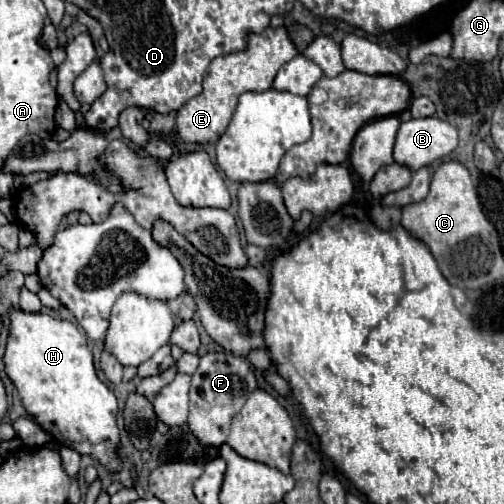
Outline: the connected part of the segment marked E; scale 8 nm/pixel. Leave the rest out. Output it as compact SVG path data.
M266 27L262 33L248 37L248 49L238 53L228 53L212 59L204 75L204 91L190 99L176 115L178 135L188 143L216 143L226 131L232 113L236 109L238 97L246 91L268 91L276 77L276 71L298 55L284 27Z

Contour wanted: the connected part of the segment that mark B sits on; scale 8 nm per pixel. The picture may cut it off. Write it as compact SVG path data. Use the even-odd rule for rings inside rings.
M438 117L408 119L398 127L394 145L394 163L418 171L440 157L450 155L458 145L458 131Z

